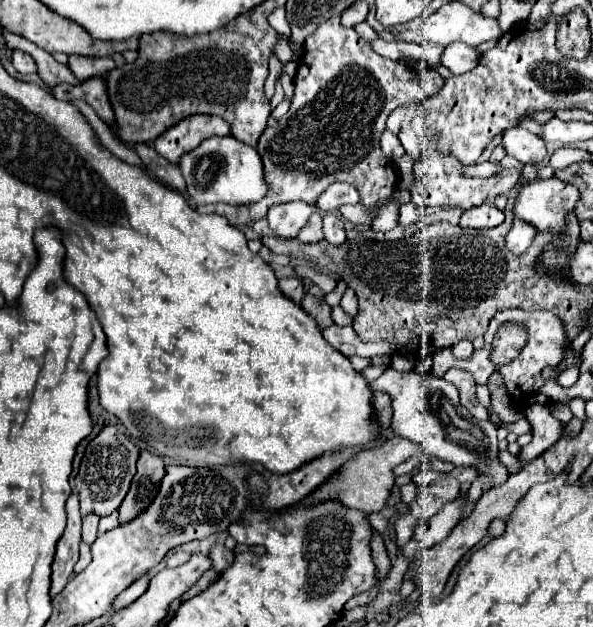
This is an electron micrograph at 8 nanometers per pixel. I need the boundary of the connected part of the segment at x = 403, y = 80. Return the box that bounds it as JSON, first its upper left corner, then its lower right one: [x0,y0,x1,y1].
[197,17,427,227]

